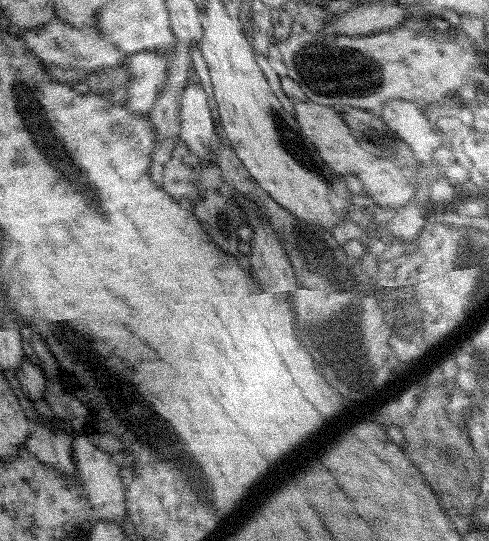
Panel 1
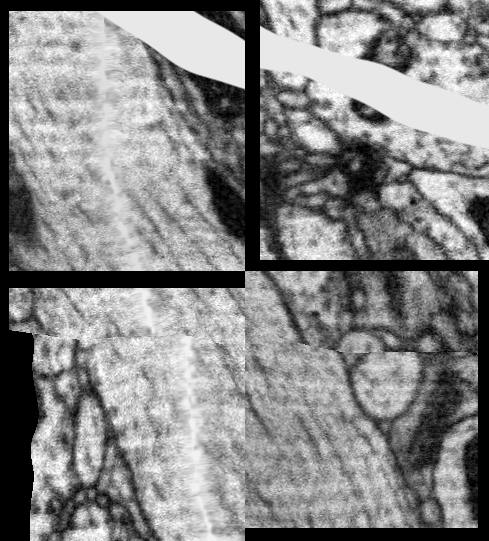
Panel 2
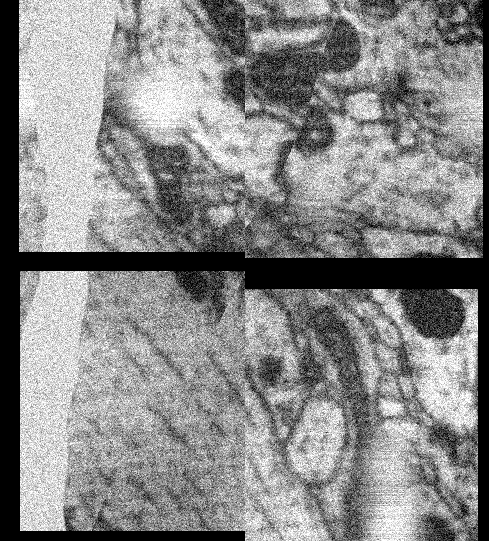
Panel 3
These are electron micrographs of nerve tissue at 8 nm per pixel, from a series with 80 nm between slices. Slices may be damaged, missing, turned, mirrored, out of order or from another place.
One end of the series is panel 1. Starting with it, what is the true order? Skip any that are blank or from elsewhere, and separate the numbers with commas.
1, 3, 2

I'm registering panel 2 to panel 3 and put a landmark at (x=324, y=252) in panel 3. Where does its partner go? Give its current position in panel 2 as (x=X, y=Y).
(x=387, y=199)

